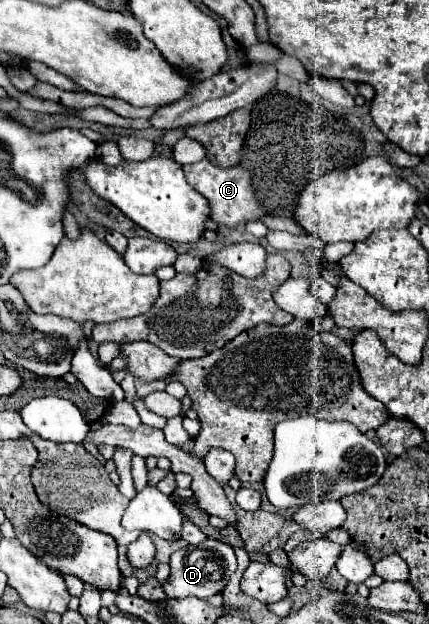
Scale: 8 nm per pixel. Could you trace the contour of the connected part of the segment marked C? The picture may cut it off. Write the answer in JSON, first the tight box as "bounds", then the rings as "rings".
{"bounds":[184,158,266,228],"rings":[[[202,158],[200,162],[188,164],[184,166],[184,174],[190,186],[194,186],[196,190],[200,190],[202,196],[208,198],[210,202],[210,218],[218,228],[236,228],[238,224],[246,224],[252,220],[260,220],[262,216],[266,216],[266,210],[260,206],[260,202],[254,196],[254,188],[252,188],[252,174],[242,166],[230,166],[230,168],[222,168],[212,164],[208,158]]]}

